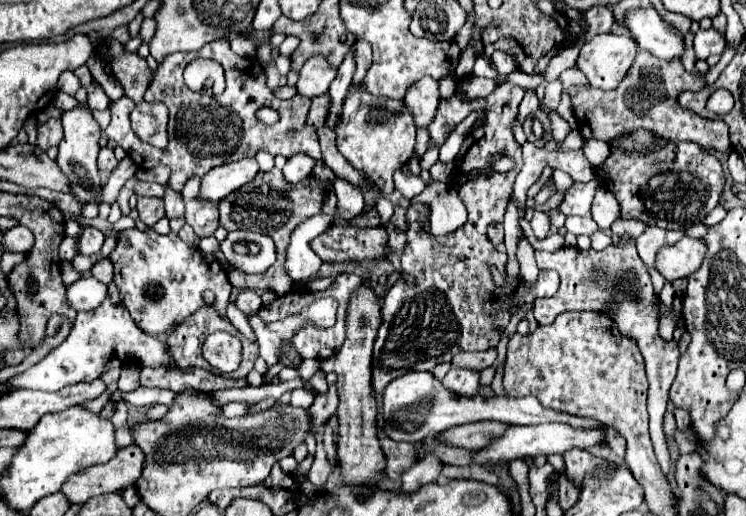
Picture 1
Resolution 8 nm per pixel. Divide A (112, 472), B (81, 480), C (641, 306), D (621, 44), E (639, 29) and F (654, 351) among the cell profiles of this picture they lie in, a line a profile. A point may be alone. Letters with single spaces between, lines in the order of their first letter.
A B
C F
D
E

